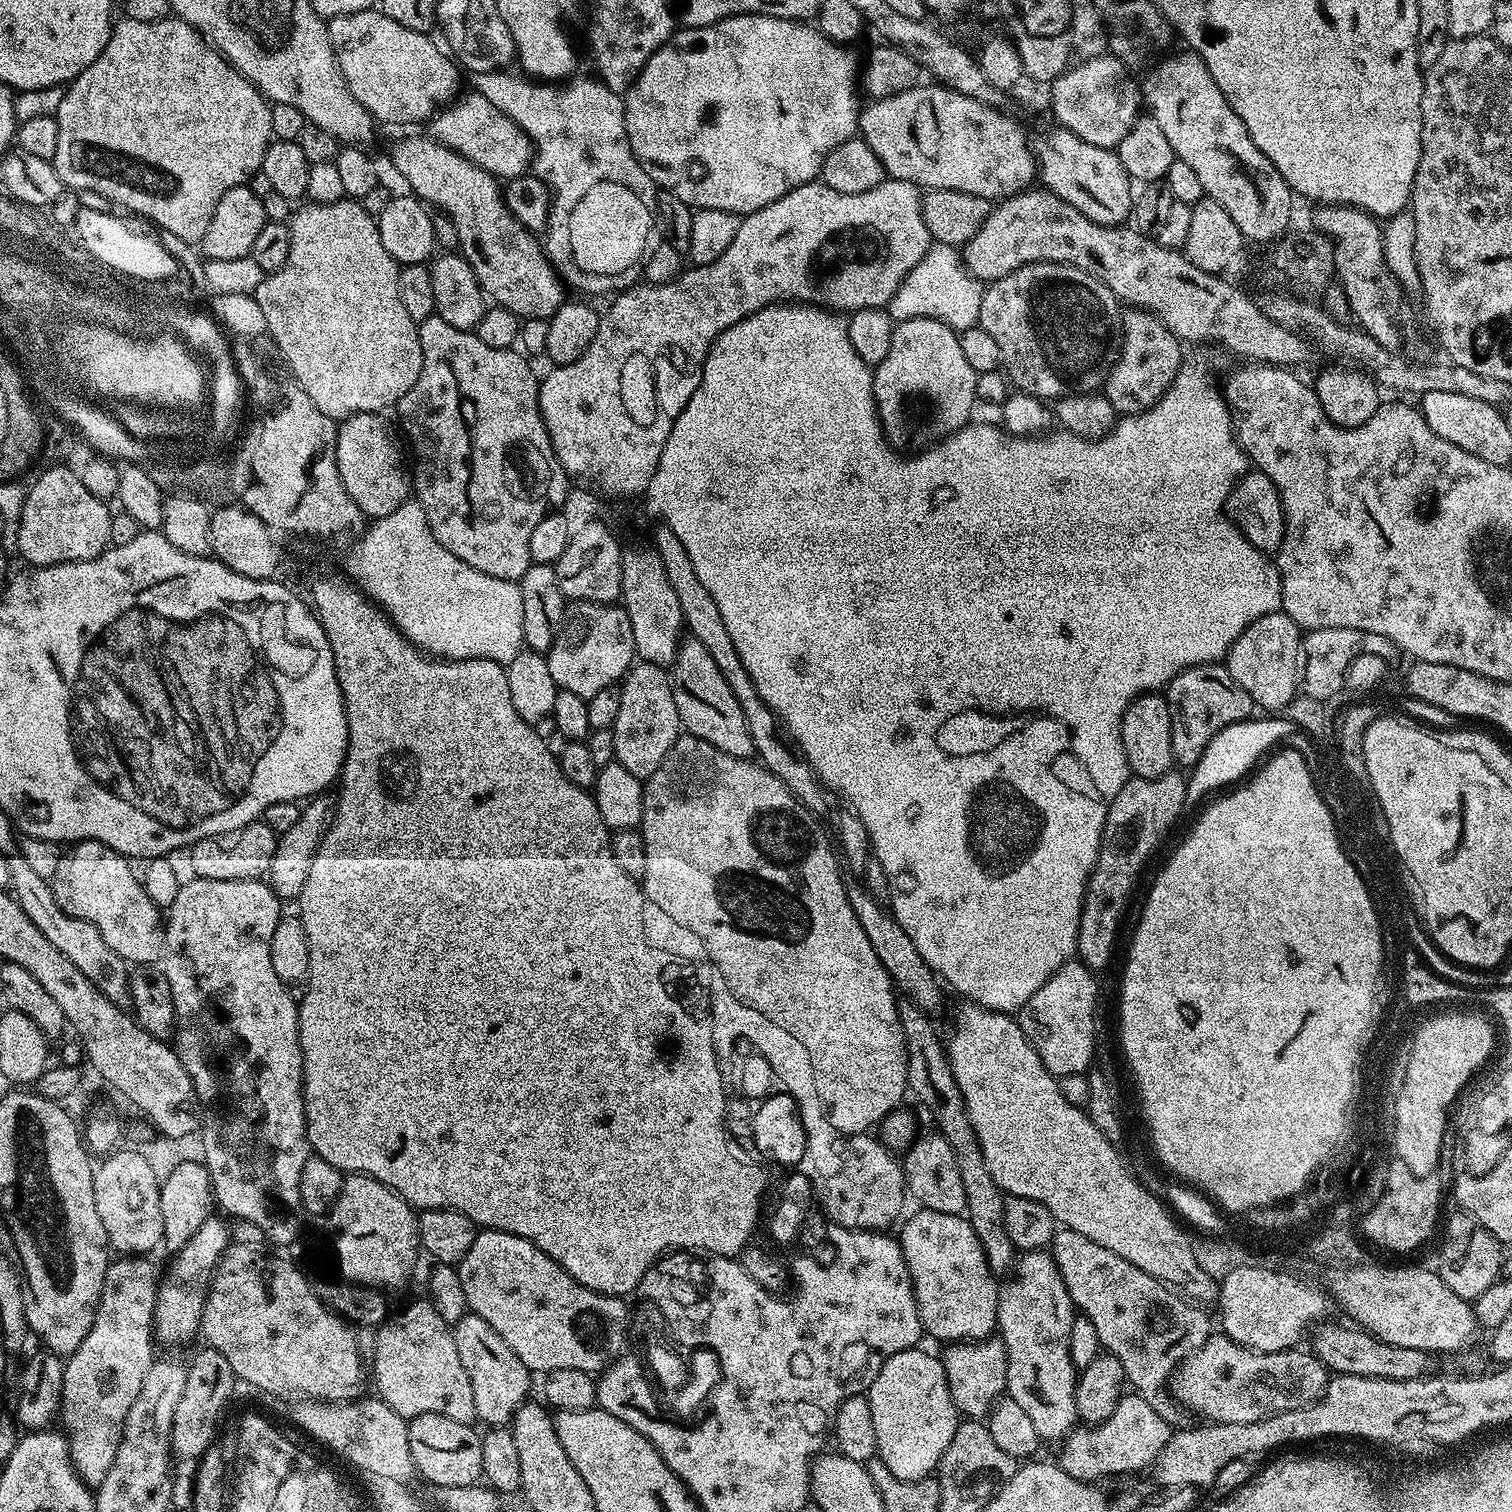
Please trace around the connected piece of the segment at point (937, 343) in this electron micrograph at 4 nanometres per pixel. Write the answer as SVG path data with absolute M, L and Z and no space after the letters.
M914 317L908 321L897 323L892 330L890 338L890 354L886 354L886 358L882 358L880 364L875 365L872 374L872 393L876 399L876 413L880 415L880 424L884 427L884 435L888 437L889 444L897 450L907 450L909 453L915 454L923 449L931 448L934 444L939 444L941 440L945 440L948 436L952 436L955 432L964 427L973 419L972 407L978 404L976 394L976 378L977 373L970 370L970 366L966 363L966 357L962 354L962 346L956 329L950 325L944 324L940 320L932 317Z

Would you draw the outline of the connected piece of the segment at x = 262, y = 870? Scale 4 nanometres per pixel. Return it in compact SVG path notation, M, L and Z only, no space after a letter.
M263 819L252 820L238 830L226 830L226 834L214 834L202 838L187 849L191 875L215 880L258 880L267 877L270 862L274 862L278 833L270 830Z

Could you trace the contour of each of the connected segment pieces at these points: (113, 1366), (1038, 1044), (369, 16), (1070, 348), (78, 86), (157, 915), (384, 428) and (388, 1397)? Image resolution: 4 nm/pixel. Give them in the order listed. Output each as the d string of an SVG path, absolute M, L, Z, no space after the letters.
M125 1255L116 1258L108 1265L108 1273L102 1286L100 1305L94 1318L94 1326L90 1326L90 1334L67 1357L64 1365L64 1381L62 1382L62 1402L58 1413L59 1423L68 1437L68 1449L72 1464L80 1479L89 1486L99 1486L102 1478L114 1466L114 1454L118 1454L118 1442L122 1442L122 1430L126 1422L126 1414L130 1406L134 1406L134 1398L144 1385L144 1376L150 1370L154 1359L154 1309L156 1309L156 1289L158 1272L150 1259L139 1255Z
M1070 959L1041 988L1034 990L1030 1002L1026 1002L1018 1013L1020 1028L1026 1038L1034 1046L1038 1058L1042 1058L1049 1074L1057 1078L1087 1073L1097 1059L1096 1024L1092 1021L1096 1012L1096 980L1092 976L1095 976L1093 969L1087 968L1079 959Z
M383 10L333 16L327 21L327 26L332 49L346 86L350 86L350 94L354 94L358 102L362 102L373 121L380 123L381 120L384 124L416 124L419 120L427 121L441 106L447 106L457 99L461 91L461 69L439 43L436 45L431 40L433 37L429 33L402 26Z
M1034 262L991 281L984 289L979 327L998 341L1006 376L1021 393L1037 400L1055 402L1061 396L1092 394L1103 389L1108 371L1120 357L1122 304L1098 278L1069 264Z
M120 18L113 23L112 37L109 38L107 46L102 50L102 54L98 54L98 58L94 62L90 62L90 66L86 66L86 70L82 70L82 74L78 74L76 79L71 81L71 83L64 88L64 97L55 115L56 121L58 122L58 154L54 161L56 172L62 178L64 185L69 189L77 188L80 192L93 192L94 195L101 196L104 200L113 200L114 203L121 204L122 207L129 208L130 211L137 212L138 215L145 216L148 220L153 220L153 222L160 227L160 230L169 232L170 234L178 234L178 238L182 238L188 244L196 246L199 245L200 239L206 234L206 226L210 226L210 218L214 218L214 210L218 206L218 198L222 198L222 194L226 194L226 190L230 190L234 186L247 184L249 178L252 177L254 173L260 171L266 150L274 139L271 110L273 111L264 93L259 92L236 67L228 63L228 61L225 60L195 28L191 28L186 21L179 18L169 18L167 20L159 20L158 22L138 22L137 20Z
M85 840L61 855L58 868L50 879L58 906L74 918L90 922L102 934L106 945L132 966L152 966L164 955L164 920L161 909L147 896L141 877L132 873L133 865L119 856L113 848L107 848L96 840Z
M359 412L343 421L336 434L336 461L340 477L350 498L358 502L368 518L394 514L398 506L409 503L414 488L409 465L408 468L404 465L404 452L384 418L374 412Z
M421 1298L406 1305L397 1316L389 1315L375 1332L376 1349L372 1352L372 1364L370 1360L370 1376L376 1379L379 1399L384 1400L390 1410L407 1421L413 1420L418 1414L442 1414L446 1418L454 1418L454 1422L477 1423L470 1374L466 1374L466 1366L462 1366L462 1358L458 1358L458 1346L452 1337L452 1328L438 1314L438 1310L434 1310L431 1300Z

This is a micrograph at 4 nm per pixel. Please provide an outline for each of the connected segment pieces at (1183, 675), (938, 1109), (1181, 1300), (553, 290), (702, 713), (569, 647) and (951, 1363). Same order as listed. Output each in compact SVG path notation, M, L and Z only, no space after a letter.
M1220 662L1199 664L1180 672L1168 683L1166 699L1172 715L1172 758L1184 770L1195 767L1203 751L1220 731L1244 722L1254 712L1250 694L1230 678L1227 667Z
M901 999L896 1009L902 1026L904 1045L908 1051L908 1092L916 1095L924 1103L925 1110L940 1127L937 1128L939 1135L944 1136L954 1150L954 1158L958 1162L958 1174L962 1174L962 1187L966 1190L964 1207L966 1219L970 1222L974 1234L978 1234L978 1242L982 1242L988 1269L993 1274L1011 1273L1017 1263L1018 1250L1010 1242L1010 1234L1006 1234L1004 1221L1006 1196L996 1185L994 1178L990 1178L990 1169L986 1167L986 1158L982 1158L982 1146L974 1134L974 1126L970 1126L968 1111L958 1090L958 1082L948 1061L942 1036L936 1033L936 1028L932 1025L933 1017L923 1012L912 1000Z
M1061 1227L1056 1235L1052 1238L1050 1245L1050 1253L1056 1263L1057 1270L1061 1272L1062 1281L1066 1284L1066 1290L1069 1291L1075 1307L1083 1314L1090 1322L1094 1322L1094 1330L1098 1330L1098 1338L1100 1339L1101 1349L1106 1350L1107 1355L1116 1356L1118 1362L1122 1362L1122 1370L1124 1371L1125 1381L1134 1387L1135 1395L1140 1396L1146 1402L1150 1402L1150 1406L1154 1406L1154 1414L1158 1414L1158 1418L1162 1418L1170 1426L1180 1426L1185 1423L1185 1409L1181 1408L1172 1398L1169 1384L1172 1378L1172 1373L1184 1361L1184 1357L1190 1352L1196 1352L1201 1346L1207 1342L1210 1335L1208 1329L1208 1316L1203 1312L1199 1303L1193 1302L1191 1299L1185 1298L1179 1291L1173 1290L1169 1285L1162 1280L1156 1280L1150 1274L1146 1274L1146 1270L1142 1270L1138 1266L1134 1266L1130 1262L1126 1262L1126 1258L1118 1258L1118 1254L1114 1254L1114 1250L1106 1250L1106 1246L1098 1246L1098 1242L1090 1242L1090 1238L1086 1238L1082 1234L1078 1234L1073 1228Z
M428 134L398 141L392 148L392 164L412 187L411 195L445 212L454 222L460 239L459 255L470 262L481 290L493 305L510 310L524 320L546 321L563 306L564 280L548 260L541 241L510 214L497 177Z
M681 639L676 661L670 665L670 679L674 706L678 706L681 725L689 735L717 746L731 759L746 760L753 755L746 714L742 714L742 706L738 706L738 698L734 698L734 690L730 690L726 678L722 678L722 670L718 670L714 657L706 651L702 642Z
M587 602L571 605L564 625L554 638L552 649L546 654L557 689L570 690L570 694L578 694L578 698L587 701L594 698L598 690L606 690L623 681L635 656L634 630L630 630L630 618L623 607L619 603Z
M1000 1338L975 1342L952 1342L942 1352L950 1398L957 1413L964 1418L984 1418L997 1400L1005 1395L1007 1386L1007 1348Z

